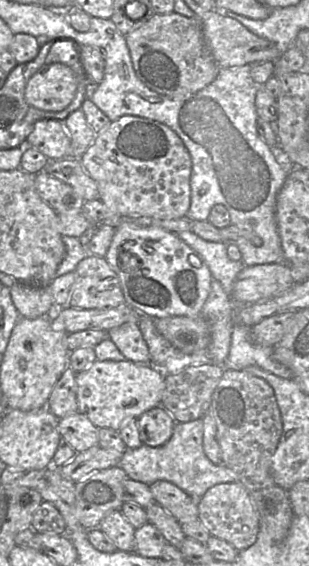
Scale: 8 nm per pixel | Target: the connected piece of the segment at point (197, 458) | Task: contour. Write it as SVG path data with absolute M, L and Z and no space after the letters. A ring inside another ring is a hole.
M201 419L189 422L177 422L171 439L163 446L150 447L142 445L137 448L127 448L119 462L119 467L127 474L128 479L145 484L152 484L156 481L167 481L176 484L184 489L192 499L200 500L205 493L213 486L222 483L240 483L238 475L224 464L213 463L204 453L203 449L203 423Z

